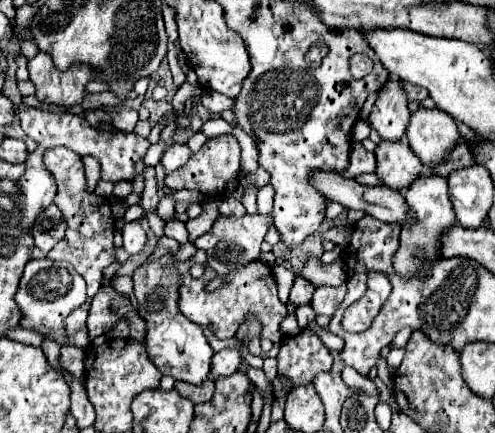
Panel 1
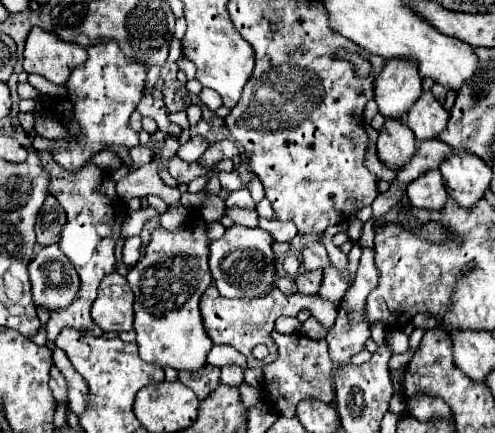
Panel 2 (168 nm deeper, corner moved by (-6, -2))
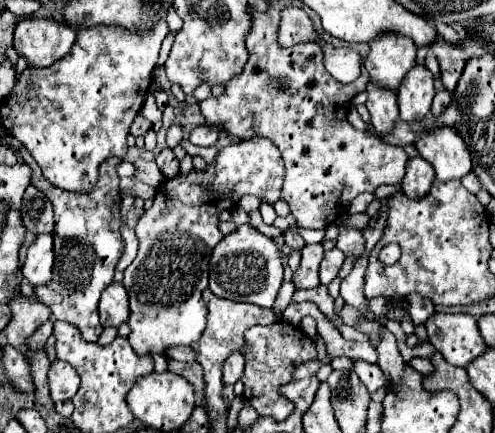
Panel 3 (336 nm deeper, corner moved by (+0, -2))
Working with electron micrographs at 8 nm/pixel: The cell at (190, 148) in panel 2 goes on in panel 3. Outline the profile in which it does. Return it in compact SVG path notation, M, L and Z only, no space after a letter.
M200 125L190 133L190 143L198 147L210 147L218 141L220 133L222 133L220 125Z

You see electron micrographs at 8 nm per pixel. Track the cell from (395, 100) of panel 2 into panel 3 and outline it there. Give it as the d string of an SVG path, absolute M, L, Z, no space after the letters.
M374 37L366 57L366 69L370 79L386 89L398 89L404 75L416 63L416 45L408 37Z

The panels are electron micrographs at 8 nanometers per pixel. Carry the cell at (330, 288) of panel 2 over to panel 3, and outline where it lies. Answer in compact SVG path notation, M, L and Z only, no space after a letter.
M330 249L330 251L324 251L324 259L320 263L320 283L328 285L334 277L337 277L340 267L344 263L344 255L340 249Z

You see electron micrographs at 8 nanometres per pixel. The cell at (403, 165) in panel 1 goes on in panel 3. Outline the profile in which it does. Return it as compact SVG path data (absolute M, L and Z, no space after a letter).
M372 81L366 85L368 101L366 107L372 115L372 127L378 133L392 131L396 119L398 119L398 105L396 105L396 93L388 93L388 89L376 89Z

